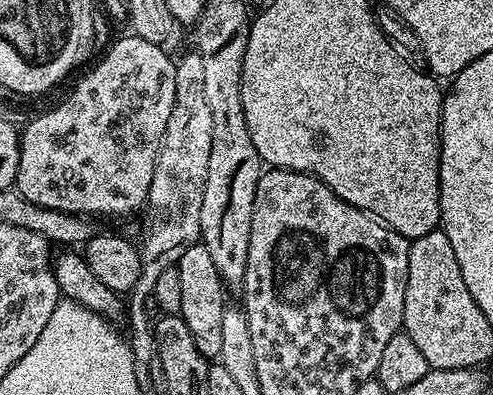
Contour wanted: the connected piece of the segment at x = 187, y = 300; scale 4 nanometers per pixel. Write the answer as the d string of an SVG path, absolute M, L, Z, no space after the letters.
M200 241L193 243L184 249L176 266L180 273L180 315L184 325L188 325L192 341L196 341L196 349L200 349L202 356L208 361L217 360L223 346L222 327L228 300L220 273L216 273L216 264L212 262L212 253Z

